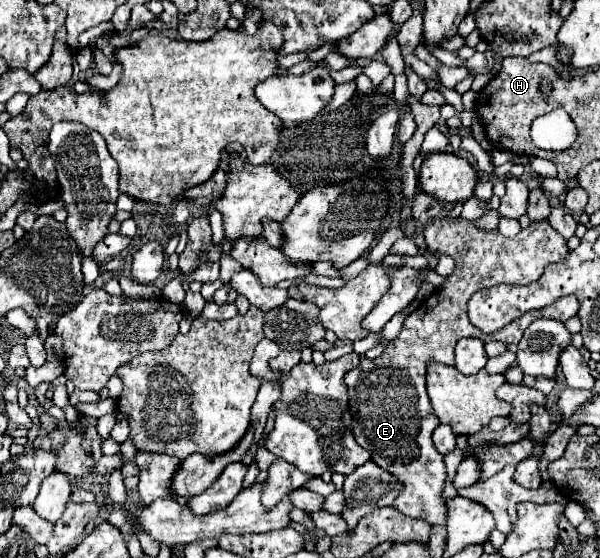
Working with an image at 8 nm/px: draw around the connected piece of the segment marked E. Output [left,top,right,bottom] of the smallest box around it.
[344,217,578,525]

